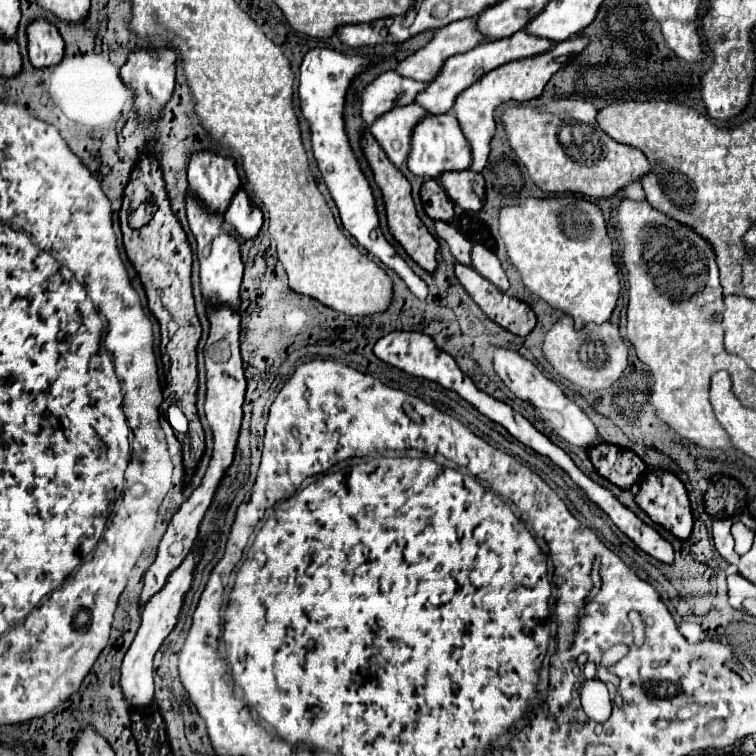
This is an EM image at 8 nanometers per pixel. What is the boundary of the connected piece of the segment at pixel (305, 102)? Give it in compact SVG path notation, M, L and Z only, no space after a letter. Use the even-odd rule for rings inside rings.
M311 49L301 63L299 69L299 103L301 103L301 113L307 119L311 127L311 145L315 153L315 161L319 167L319 173L339 209L339 217L343 227L357 239L357 243L367 249L371 255L375 255L383 265L393 269L411 289L413 295L419 299L425 299L429 293L427 283L411 271L411 267L395 253L395 249L389 245L389 241L381 233L381 225L377 219L375 211L375 199L371 193L371 187L359 169L359 163L349 147L347 135L345 135L345 121L343 121L343 105L345 105L345 93L351 83L351 79L371 65L373 59L365 57L355 57L355 55L345 55L333 49Z

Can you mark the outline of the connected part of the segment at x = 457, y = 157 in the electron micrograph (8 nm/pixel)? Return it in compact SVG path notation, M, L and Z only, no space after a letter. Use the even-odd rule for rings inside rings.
M451 113L425 115L425 119L421 119L415 125L411 135L411 151L407 157L407 167L411 173L419 177L439 177L445 171L469 169L469 165L471 165L469 143L463 137L459 121Z

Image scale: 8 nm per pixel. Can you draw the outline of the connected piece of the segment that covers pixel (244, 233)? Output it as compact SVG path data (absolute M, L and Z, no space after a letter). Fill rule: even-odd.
M239 189L239 193L235 193L233 203L229 205L227 213L225 213L225 221L235 229L235 233L245 239L251 241L259 235L261 225L263 225L263 215L261 209L255 207L247 193L243 189Z

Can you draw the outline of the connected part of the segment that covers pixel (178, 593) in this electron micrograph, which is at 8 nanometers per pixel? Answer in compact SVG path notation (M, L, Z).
M195 547L195 551L191 551L187 555L187 559L175 569L175 575L171 575L171 579L167 581L167 587L163 587L163 591L159 591L159 595L153 595L153 599L149 599L149 603L143 607L143 615L141 615L141 627L135 635L133 645L129 647L129 651L123 657L123 665L121 665L121 689L123 689L123 697L127 701L127 705L131 707L147 707L153 701L153 655L157 653L157 649L161 647L163 639L171 633L171 629L177 623L179 611L181 611L181 603L183 603L183 595L189 591L191 587L191 571L195 569L199 561L199 549Z

